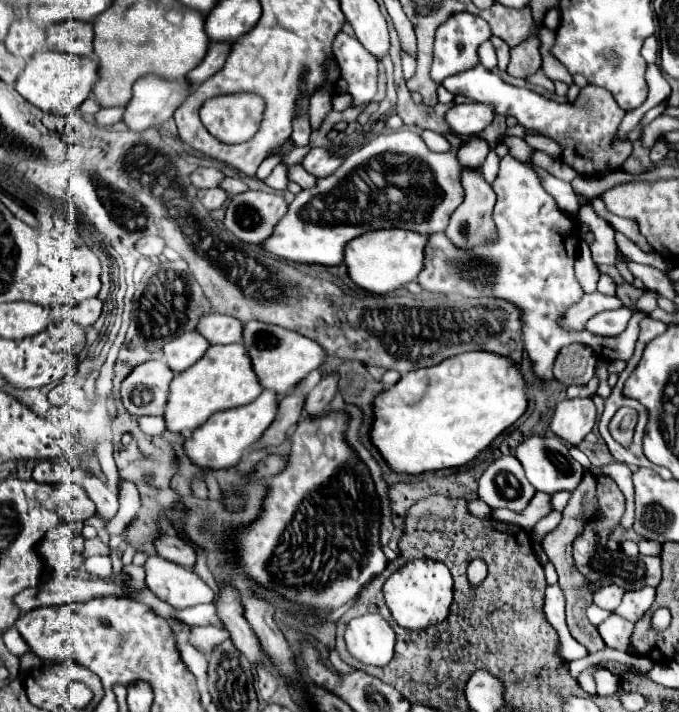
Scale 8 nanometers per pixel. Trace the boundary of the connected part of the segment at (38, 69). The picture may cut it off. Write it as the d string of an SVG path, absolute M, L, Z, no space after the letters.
M41 52L35 54L27 66L23 68L21 76L15 82L15 90L33 106L57 114L69 116L73 110L81 106L81 102L91 94L93 82L97 80L97 60L75 56L75 54L61 54L61 52Z

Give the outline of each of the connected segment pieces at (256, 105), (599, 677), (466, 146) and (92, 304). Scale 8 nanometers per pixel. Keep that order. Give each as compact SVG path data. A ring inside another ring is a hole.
M253 94L217 96L205 102L199 110L205 128L221 142L245 142L249 140L261 122L263 102Z
M597 670L595 682L597 682L597 694L601 694L601 696L615 694L617 686L619 686L619 678L615 674L611 674L609 670Z
M471 136L467 142L463 142L457 150L459 162L461 166L469 166L469 168L479 168L483 164L483 160L487 158L487 154L491 152L491 144L485 138L479 136Z
M89 298L89 300L73 306L69 316L71 316L71 320L75 324L87 328L87 326L91 326L101 316L101 300L99 298Z

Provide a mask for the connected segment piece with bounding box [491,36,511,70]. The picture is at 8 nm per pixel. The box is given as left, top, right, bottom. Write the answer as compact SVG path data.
M491 36L491 44L495 46L495 52L497 52L497 58L499 58L499 70L507 70L507 64L509 64L509 52L511 48L497 36Z

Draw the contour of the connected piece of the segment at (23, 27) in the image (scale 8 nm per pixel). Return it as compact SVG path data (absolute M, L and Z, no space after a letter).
M15 20L9 28L9 34L3 44L11 54L21 56L21 58L31 58L35 54L35 48L37 48L41 36L45 42L45 32L39 30L37 26L33 26L33 22Z

